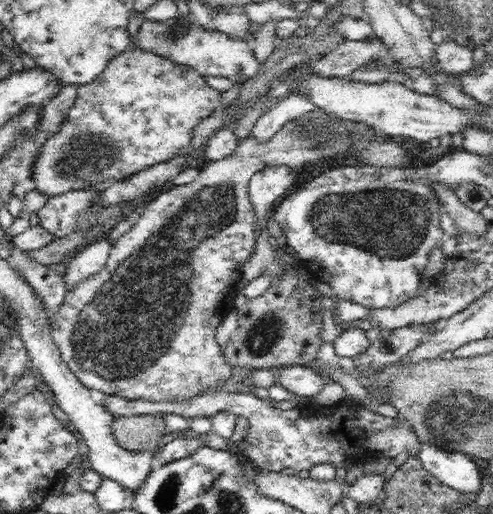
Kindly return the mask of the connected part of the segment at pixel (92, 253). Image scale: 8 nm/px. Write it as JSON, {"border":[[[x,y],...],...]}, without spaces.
{"border":[[[105,237],[79,249],[67,261],[66,285],[70,285],[71,282],[77,282],[77,279],[86,279],[103,268],[111,246]]]}

